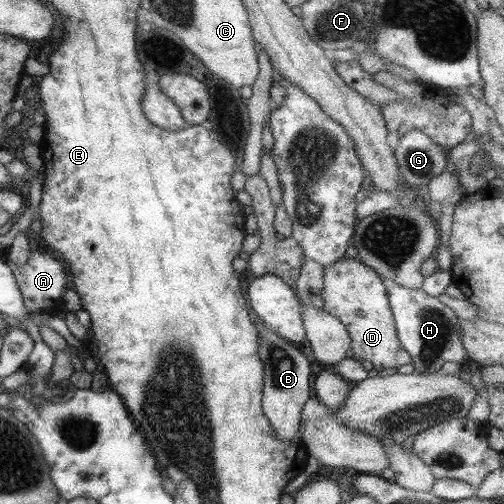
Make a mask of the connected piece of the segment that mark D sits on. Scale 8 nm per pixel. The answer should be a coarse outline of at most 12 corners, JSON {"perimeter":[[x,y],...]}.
{"perimeter":[[355,258],[323,267],[321,298],[373,371],[410,363],[386,287]]}

